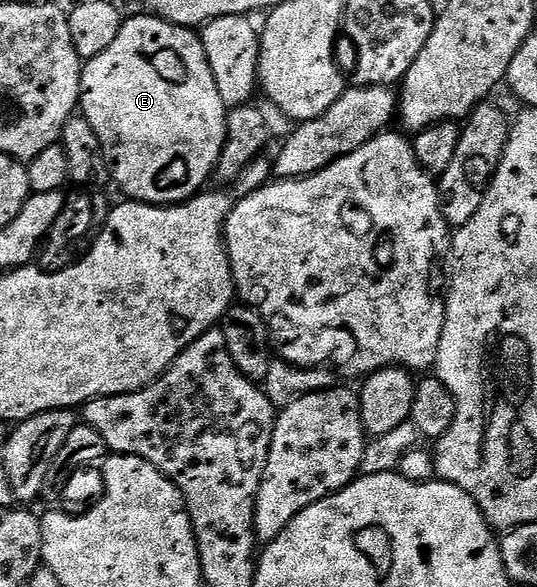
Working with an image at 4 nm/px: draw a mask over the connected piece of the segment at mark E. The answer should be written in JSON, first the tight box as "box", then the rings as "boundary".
{"box":[79,16,227,206],"boundary":[[[146,16],[147,18],[130,18],[124,21],[121,32],[117,32],[117,40],[101,52],[101,56],[86,59],[83,68],[83,79],[79,89],[79,104],[82,117],[93,124],[93,132],[97,132],[97,140],[101,140],[103,155],[107,157],[109,178],[124,190],[126,197],[133,202],[147,202],[151,206],[170,206],[172,204],[185,204],[204,189],[207,181],[212,181],[215,166],[225,144],[227,135],[227,107],[221,100],[221,92],[217,92],[217,80],[213,80],[213,68],[209,68],[209,60],[205,56],[203,39],[194,29],[185,26],[175,26],[166,22],[164,18]]]}

